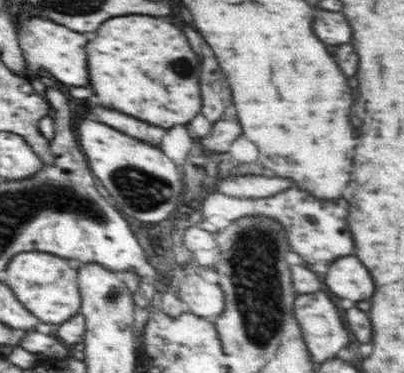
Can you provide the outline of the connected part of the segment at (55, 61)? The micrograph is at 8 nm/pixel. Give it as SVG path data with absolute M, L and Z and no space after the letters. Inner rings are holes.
M31 17L23 23L21 31L18 32L19 47L25 58L27 73L33 79L33 75L41 69L49 71L59 83L71 85L71 87L89 87L89 73L87 73L87 55L85 35L79 35L63 25L57 25L53 21L45 21L39 17Z

